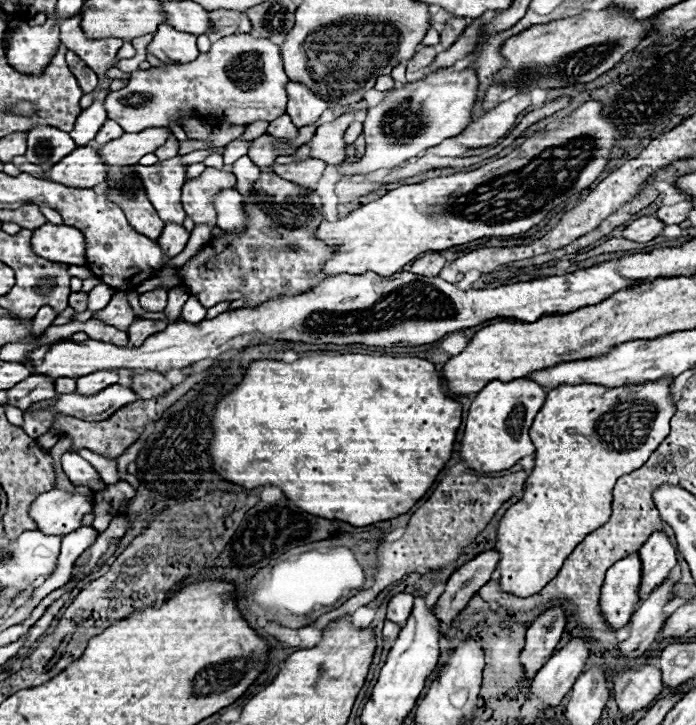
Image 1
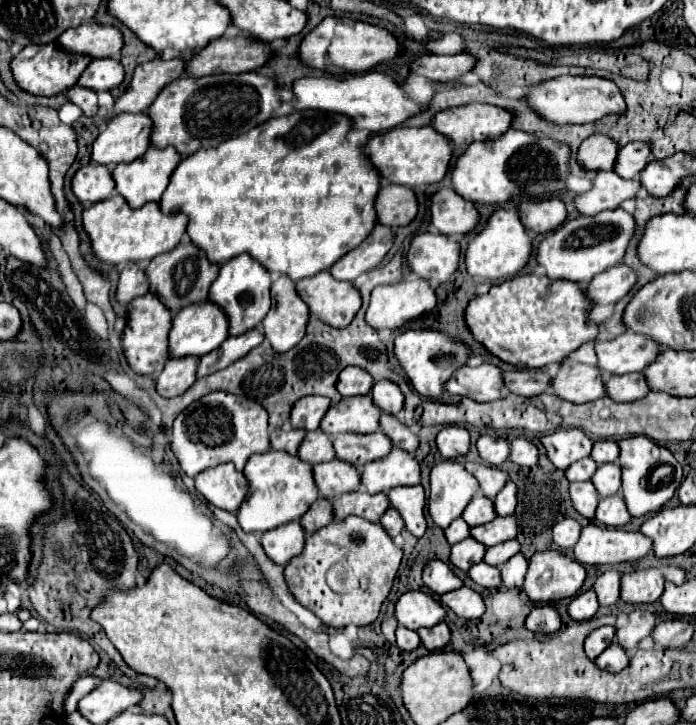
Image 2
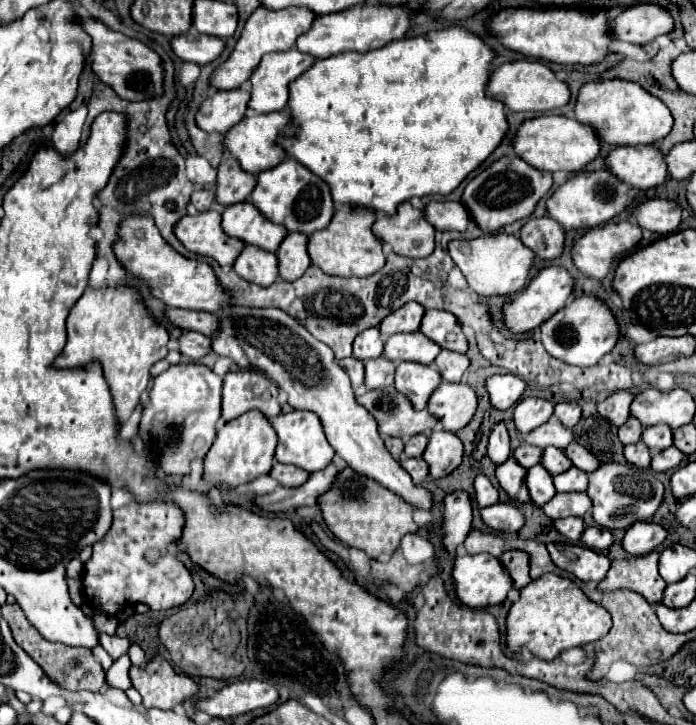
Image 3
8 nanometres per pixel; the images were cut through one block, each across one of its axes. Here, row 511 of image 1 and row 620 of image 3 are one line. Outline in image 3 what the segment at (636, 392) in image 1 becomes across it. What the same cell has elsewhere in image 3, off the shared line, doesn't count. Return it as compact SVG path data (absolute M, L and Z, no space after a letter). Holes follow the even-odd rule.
M544 574L538 580L532 580L528 586L520 588L520 598L508 612L508 650L514 652L526 644L534 656L542 660L554 660L568 648L596 642L610 630L610 626L610 612L586 598L574 580L556 574Z

